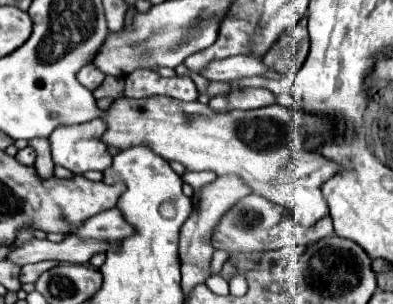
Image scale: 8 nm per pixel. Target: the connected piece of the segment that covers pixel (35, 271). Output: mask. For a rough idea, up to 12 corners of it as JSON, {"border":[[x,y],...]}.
{"border":[[59,262],[27,264],[19,272],[21,284],[35,282]]}

